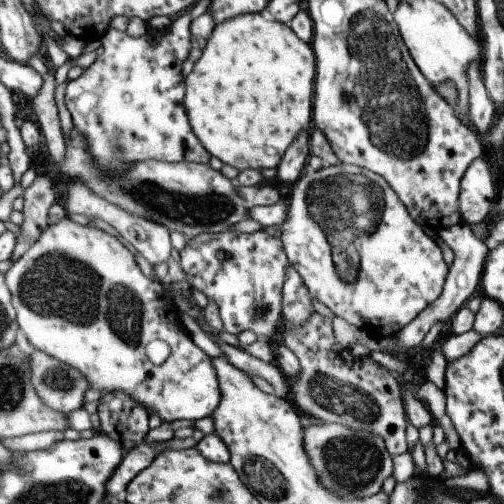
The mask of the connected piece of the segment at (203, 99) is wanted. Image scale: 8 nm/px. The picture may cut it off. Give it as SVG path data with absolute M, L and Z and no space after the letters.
M267 12L257 14L245 14L245 16L237 16L231 18L223 24L216 24L210 37L206 40L206 45L202 50L202 55L196 60L192 71L186 78L186 107L190 113L191 124L195 134L211 152L212 156L220 159L224 165L231 165L240 171L253 170L271 170L277 169L282 163L283 156L290 150L291 144L295 144L295 140L305 130L305 126L311 120L311 98L313 96L313 79L314 79L314 62L315 57L306 41L303 41L300 36L290 27L290 25L279 22L268 15Z

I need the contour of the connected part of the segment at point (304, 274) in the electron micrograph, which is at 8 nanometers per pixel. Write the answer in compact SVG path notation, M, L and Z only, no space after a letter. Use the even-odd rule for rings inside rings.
M341 162L313 172L304 171L293 185L289 201L289 218L282 224L280 238L310 298L327 306L334 316L378 341L395 336L423 308L439 298L448 268L441 250L415 224L379 174Z

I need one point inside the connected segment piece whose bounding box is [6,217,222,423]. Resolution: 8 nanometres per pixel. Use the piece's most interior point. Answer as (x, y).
(80, 295)

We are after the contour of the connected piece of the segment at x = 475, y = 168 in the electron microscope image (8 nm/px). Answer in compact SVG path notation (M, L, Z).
M484 156L472 160L465 169L460 180L457 208L466 225L479 224L490 215L497 194L493 178Z

